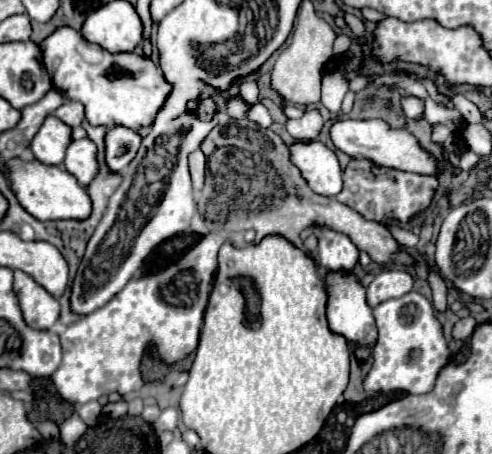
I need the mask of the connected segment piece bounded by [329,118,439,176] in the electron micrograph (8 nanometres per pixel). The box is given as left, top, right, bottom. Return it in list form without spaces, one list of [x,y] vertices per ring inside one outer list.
[[[339,118],[329,128],[331,140],[335,148],[349,156],[365,156],[371,158],[379,166],[405,170],[405,172],[417,172],[417,174],[435,174],[439,176],[439,162],[433,154],[429,154],[419,140],[399,128],[389,126],[385,120],[351,120],[351,118]]]

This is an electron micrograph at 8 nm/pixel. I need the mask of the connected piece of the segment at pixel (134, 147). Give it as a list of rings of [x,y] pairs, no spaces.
[[[111,126],[105,134],[105,164],[113,174],[119,174],[135,158],[141,146],[137,130],[125,126]]]

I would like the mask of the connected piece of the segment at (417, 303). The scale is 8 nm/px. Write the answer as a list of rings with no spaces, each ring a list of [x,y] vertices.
[[[411,290],[401,298],[385,300],[373,308],[379,338],[373,348],[373,368],[365,378],[365,390],[371,392],[409,392],[427,394],[435,386],[439,370],[449,364],[451,352],[441,332],[441,324],[435,316],[433,304]]]

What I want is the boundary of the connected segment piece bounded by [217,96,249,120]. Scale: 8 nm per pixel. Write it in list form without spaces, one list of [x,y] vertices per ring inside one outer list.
[[[229,98],[227,102],[219,102],[219,106],[217,106],[219,110],[227,110],[229,112],[229,116],[233,116],[233,118],[243,118],[245,116],[245,112],[247,112],[247,102],[243,100],[243,98]]]

